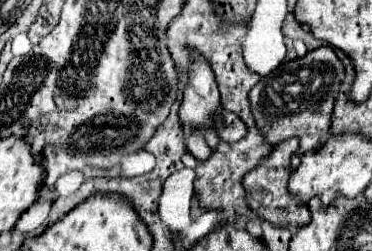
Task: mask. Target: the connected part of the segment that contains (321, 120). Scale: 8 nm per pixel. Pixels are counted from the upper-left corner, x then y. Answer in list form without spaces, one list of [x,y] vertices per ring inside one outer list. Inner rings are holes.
[[[319,46],[317,50],[307,52],[303,58],[283,62],[277,70],[263,76],[251,88],[249,100],[251,100],[251,112],[255,116],[255,122],[257,122],[259,130],[265,134],[267,142],[277,144],[277,142],[283,142],[283,140],[287,140],[291,136],[299,136],[301,138],[301,150],[319,148],[319,142],[327,140],[327,136],[329,136],[335,96],[339,94],[343,80],[345,80],[345,66],[337,58],[337,54],[335,54],[335,50],[331,46]]]

